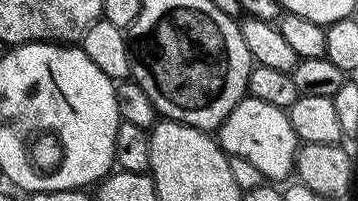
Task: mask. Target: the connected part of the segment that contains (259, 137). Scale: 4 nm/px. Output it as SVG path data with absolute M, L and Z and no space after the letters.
M246 95L235 111L227 115L215 137L229 157L249 160L261 172L262 178L270 182L284 182L284 177L294 172L299 142L289 122L289 114L279 107L271 107L271 103L263 103L263 99Z

